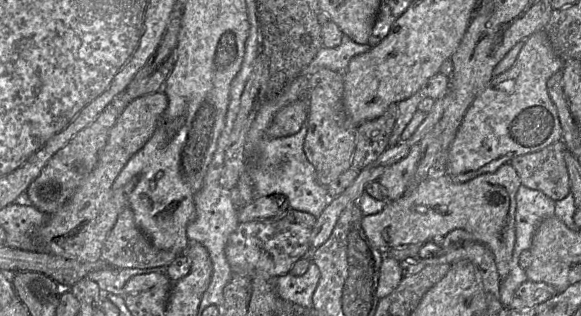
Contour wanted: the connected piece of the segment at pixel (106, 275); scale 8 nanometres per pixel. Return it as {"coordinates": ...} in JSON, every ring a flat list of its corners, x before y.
{"coordinates":[[107,266,101,270,89,273,86,278,95,281,102,293,112,293,115,295,124,296,124,286,127,281,136,275,148,273,163,273,165,274,167,267,152,267,152,268,117,268]]}

